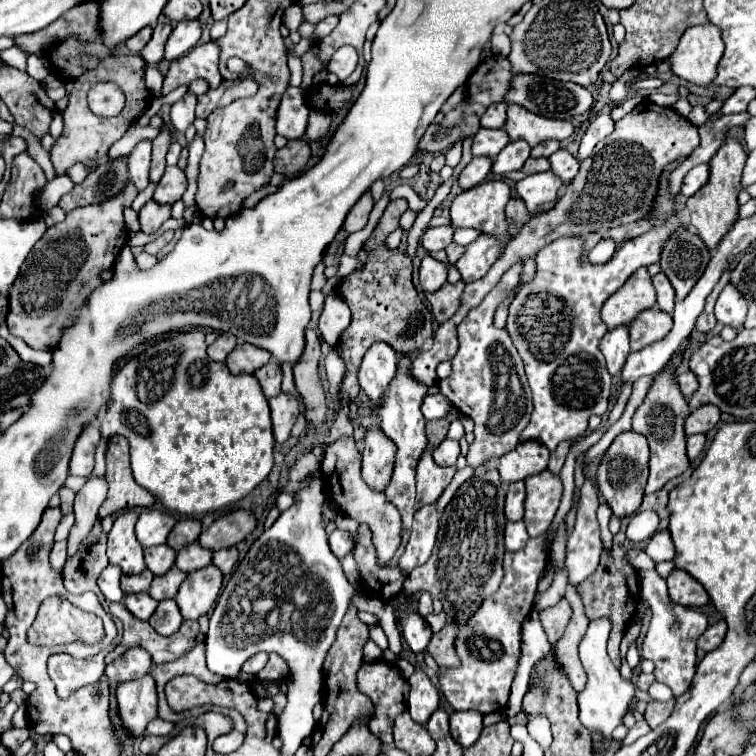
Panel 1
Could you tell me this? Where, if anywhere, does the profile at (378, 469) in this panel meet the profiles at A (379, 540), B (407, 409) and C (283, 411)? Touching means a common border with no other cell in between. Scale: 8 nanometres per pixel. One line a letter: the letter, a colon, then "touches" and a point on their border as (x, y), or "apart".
A: touches (361, 474)
B: touches (394, 455)
C: apart

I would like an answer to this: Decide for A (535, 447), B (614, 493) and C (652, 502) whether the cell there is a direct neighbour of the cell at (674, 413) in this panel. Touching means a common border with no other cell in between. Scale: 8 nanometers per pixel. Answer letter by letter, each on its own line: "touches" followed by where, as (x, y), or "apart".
A: apart
B: touches (648, 456)
C: touches (656, 491)

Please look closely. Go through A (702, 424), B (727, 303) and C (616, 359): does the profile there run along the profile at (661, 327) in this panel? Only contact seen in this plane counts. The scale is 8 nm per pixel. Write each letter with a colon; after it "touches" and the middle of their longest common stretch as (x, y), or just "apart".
A: apart
B: apart
C: touches (630, 338)

